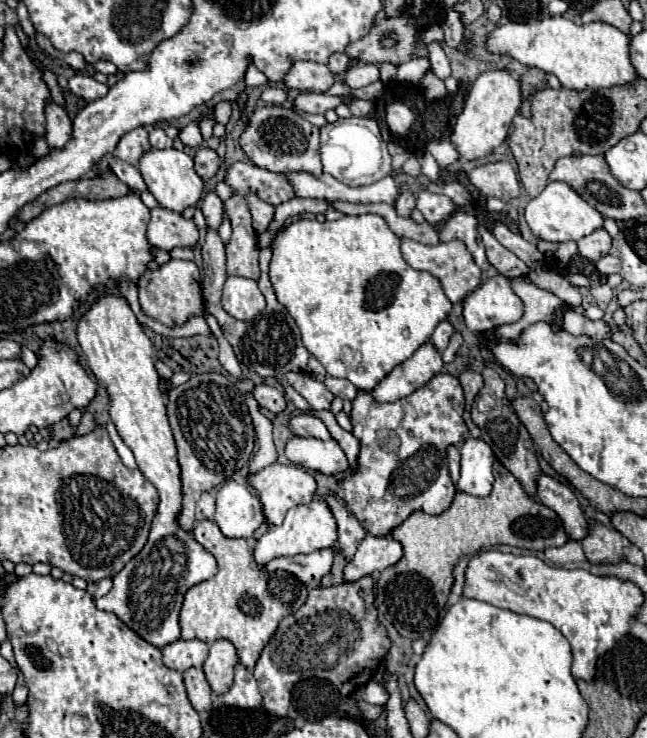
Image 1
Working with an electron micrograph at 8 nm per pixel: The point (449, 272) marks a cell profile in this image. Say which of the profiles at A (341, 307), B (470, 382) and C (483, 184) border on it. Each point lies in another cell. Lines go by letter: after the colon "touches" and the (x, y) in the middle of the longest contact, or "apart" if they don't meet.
A: touches (424, 271)
B: apart
C: apart

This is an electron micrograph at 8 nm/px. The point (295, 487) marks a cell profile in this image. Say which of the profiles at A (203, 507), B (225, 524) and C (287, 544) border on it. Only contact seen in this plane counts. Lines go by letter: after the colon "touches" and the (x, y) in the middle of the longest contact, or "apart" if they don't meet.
A: apart
B: touches (257, 498)
C: touches (289, 509)

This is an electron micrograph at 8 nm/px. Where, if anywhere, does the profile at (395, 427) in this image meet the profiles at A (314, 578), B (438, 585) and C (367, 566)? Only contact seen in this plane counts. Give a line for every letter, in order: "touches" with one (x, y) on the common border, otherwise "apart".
A: apart
B: touches (425, 512)
C: touches (377, 535)

